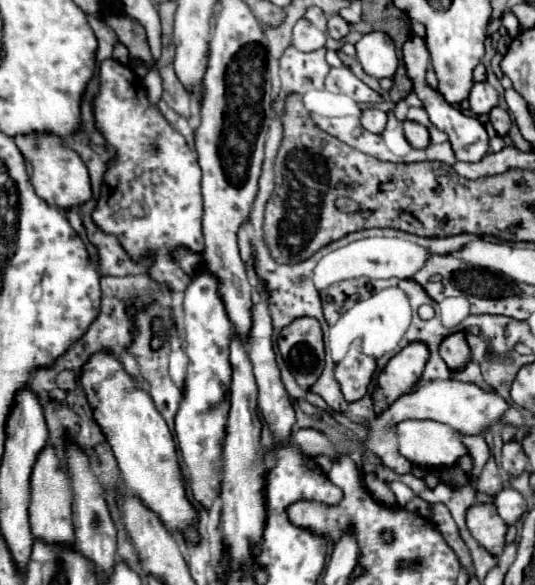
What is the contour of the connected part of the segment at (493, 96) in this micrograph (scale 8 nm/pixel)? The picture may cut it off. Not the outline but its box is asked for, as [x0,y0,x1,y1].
[468,82,498,114]

